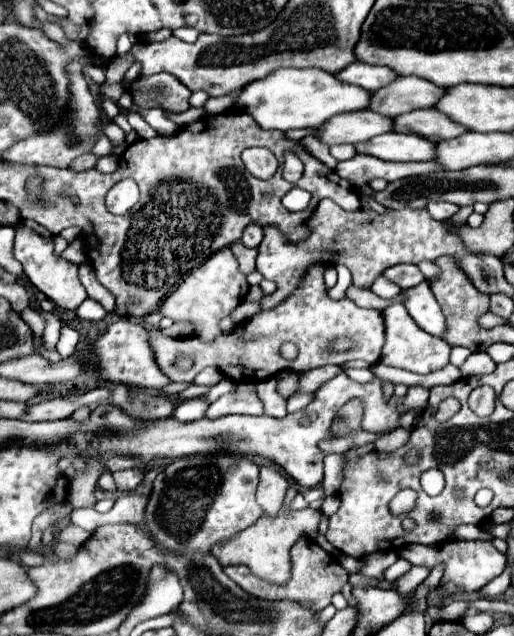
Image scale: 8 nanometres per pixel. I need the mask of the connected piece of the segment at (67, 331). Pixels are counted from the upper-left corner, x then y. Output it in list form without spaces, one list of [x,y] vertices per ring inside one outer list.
[[[62,326],[62,332],[60,332],[60,340],[58,340],[56,350],[62,356],[70,356],[70,354],[74,354],[76,344],[78,344],[78,332],[74,328],[70,328],[70,326]]]

